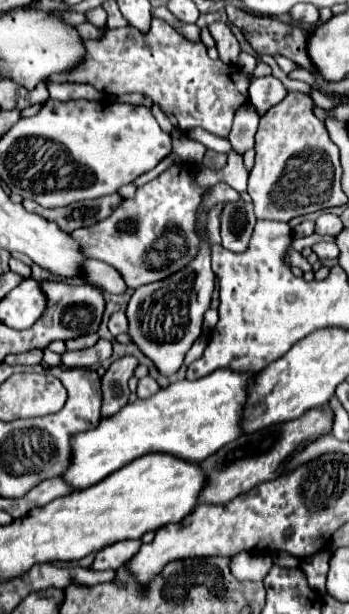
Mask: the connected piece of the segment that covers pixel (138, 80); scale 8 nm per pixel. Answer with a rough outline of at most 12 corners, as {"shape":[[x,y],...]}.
{"shape":[[163,19],[107,29],[51,81],[151,97],[227,137],[251,75]]}

